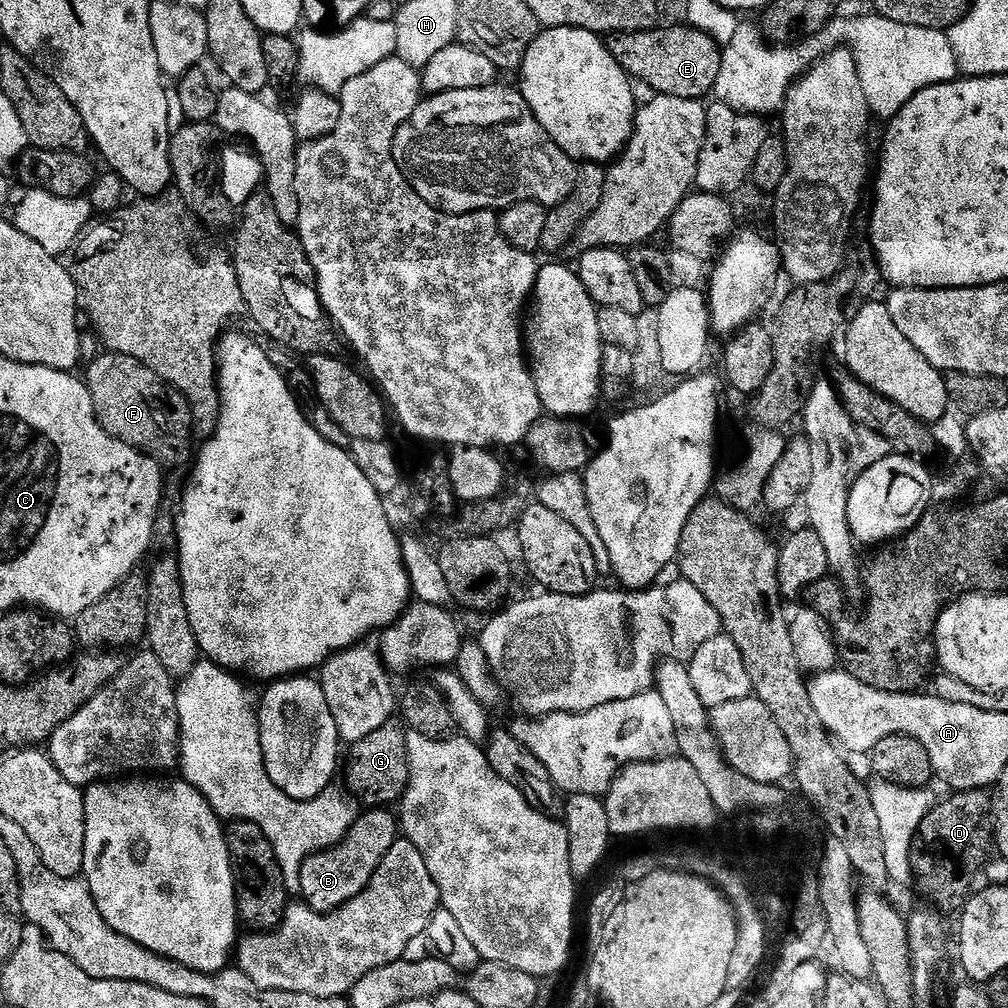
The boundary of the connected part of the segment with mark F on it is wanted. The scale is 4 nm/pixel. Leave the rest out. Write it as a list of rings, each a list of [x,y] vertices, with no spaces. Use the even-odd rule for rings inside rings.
[[[117,352],[101,353],[87,368],[86,383],[94,414],[106,434],[149,456],[165,469],[180,468],[193,459],[192,408],[177,388],[169,388],[142,362]]]

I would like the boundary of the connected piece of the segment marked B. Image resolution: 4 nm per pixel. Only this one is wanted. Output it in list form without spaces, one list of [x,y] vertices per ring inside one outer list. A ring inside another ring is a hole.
[[[368,810],[357,815],[356,821],[350,826],[350,830],[332,848],[324,852],[316,852],[313,856],[304,859],[304,865],[300,868],[300,882],[298,892],[301,892],[303,903],[315,912],[333,912],[335,908],[341,908],[350,898],[362,894],[374,878],[374,870],[386,858],[390,846],[398,838],[398,820],[388,810]]]

